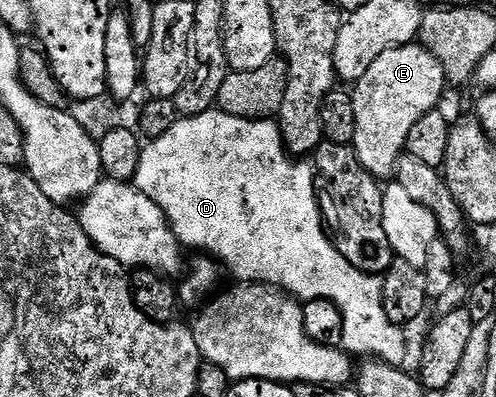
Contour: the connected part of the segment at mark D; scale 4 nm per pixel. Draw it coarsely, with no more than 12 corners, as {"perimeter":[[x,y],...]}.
{"perimeter":[[218,107],[143,145],[133,184],[236,282],[341,311],[402,366],[382,280],[335,249],[316,170]]}

